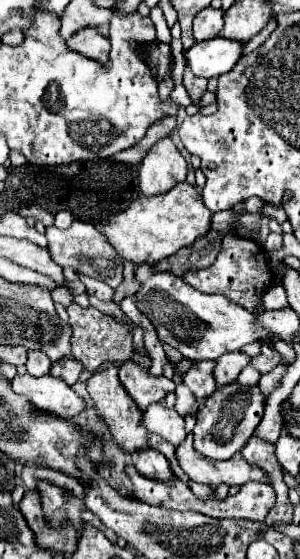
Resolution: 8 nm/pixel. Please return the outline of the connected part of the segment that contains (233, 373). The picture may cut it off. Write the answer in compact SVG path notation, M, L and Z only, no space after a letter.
M230 352L230 354L224 354L222 358L218 358L216 368L214 368L216 384L220 388L232 384L238 378L238 374L242 372L242 368L248 366L248 362L250 362L250 358L244 352Z

